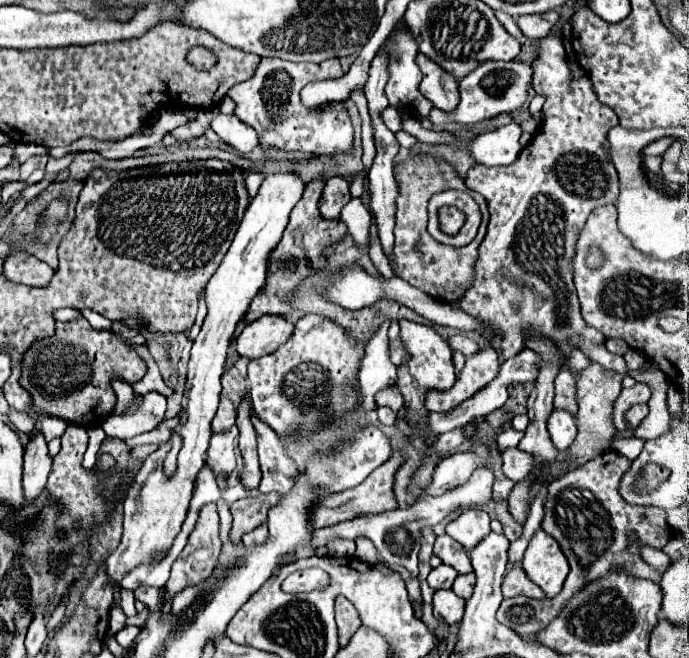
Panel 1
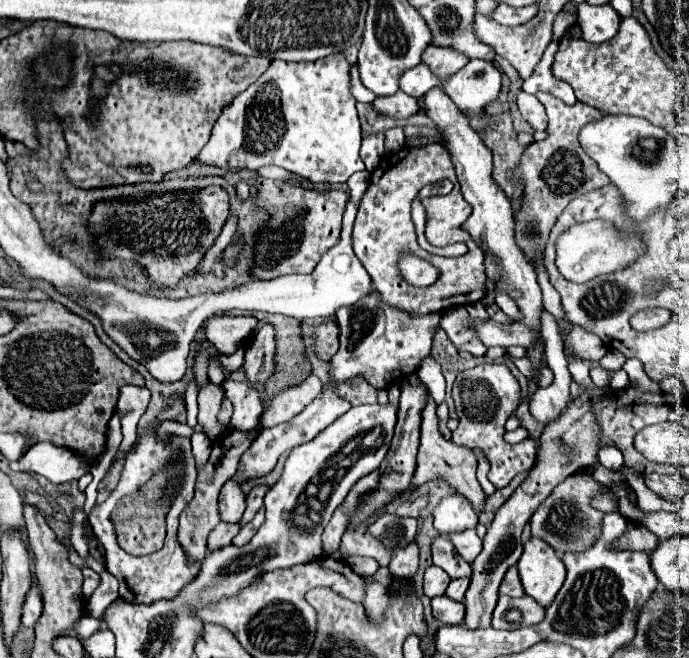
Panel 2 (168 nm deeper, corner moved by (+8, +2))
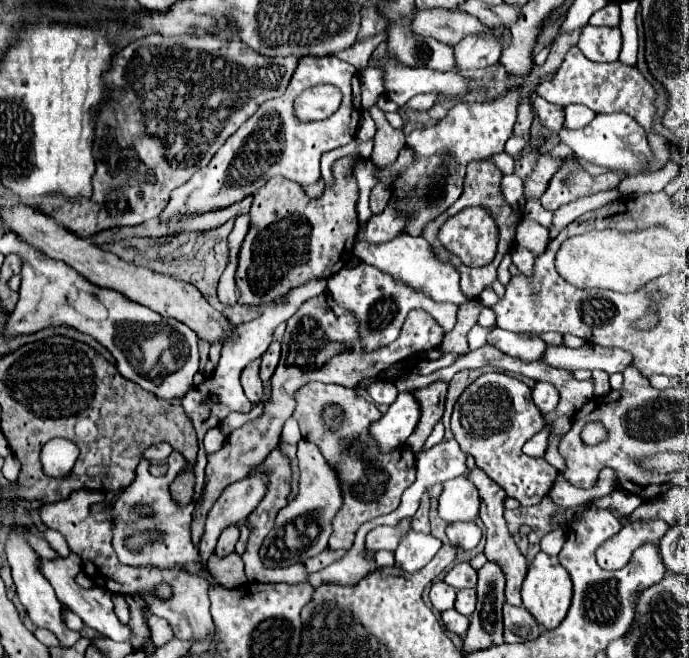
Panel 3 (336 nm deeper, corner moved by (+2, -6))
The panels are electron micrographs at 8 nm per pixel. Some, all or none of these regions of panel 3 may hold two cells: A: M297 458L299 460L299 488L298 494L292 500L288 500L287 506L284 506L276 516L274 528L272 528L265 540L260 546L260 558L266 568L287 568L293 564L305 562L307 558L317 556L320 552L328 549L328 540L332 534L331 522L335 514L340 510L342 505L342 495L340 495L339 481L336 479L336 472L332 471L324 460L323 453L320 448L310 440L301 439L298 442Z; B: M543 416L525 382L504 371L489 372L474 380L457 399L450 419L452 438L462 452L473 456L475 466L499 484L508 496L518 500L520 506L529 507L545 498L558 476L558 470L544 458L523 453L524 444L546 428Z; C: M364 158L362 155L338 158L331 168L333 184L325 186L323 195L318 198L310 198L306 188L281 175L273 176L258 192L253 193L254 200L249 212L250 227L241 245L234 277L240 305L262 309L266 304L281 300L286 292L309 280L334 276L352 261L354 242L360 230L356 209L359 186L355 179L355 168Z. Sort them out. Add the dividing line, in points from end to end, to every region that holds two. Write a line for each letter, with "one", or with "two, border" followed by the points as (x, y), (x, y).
A: one
B: one
C: one

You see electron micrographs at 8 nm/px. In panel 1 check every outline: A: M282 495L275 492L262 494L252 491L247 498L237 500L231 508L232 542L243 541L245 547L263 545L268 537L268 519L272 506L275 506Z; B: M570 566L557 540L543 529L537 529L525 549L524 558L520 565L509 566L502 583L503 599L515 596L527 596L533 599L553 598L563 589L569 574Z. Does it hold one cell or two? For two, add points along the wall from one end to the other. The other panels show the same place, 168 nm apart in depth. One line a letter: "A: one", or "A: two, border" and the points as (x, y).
A: two, border (266, 522), (260, 523), (250, 531), (247, 531), (241, 537), (242, 540)
B: two, border (521, 564), (526, 575), (546, 596)

